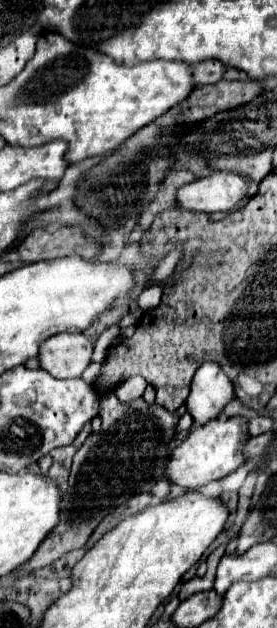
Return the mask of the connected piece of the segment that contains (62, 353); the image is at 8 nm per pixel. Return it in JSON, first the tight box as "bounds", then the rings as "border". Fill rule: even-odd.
{"bounds":[39,334,93,378],"border":[[[57,334],[41,344],[39,364],[53,378],[79,378],[91,364],[93,344],[83,334]]]}

